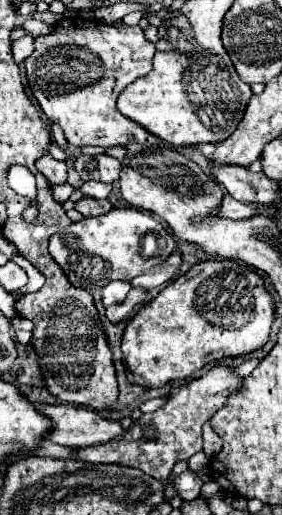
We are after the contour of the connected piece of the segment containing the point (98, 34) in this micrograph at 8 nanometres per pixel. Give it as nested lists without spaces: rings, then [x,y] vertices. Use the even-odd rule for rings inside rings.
[[[64,18],[52,34],[38,36],[34,40],[34,52],[24,60],[28,86],[38,100],[46,118],[58,124],[72,146],[126,146],[130,142],[138,144],[162,144],[154,134],[138,126],[136,122],[128,120],[116,110],[116,98],[120,92],[132,84],[136,78],[144,76],[152,70],[154,58],[154,44],[144,38],[140,26],[110,26],[96,20],[82,20],[82,18]]]

